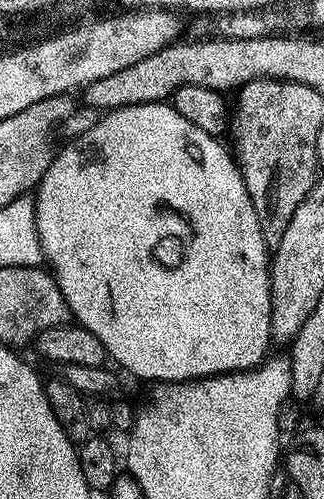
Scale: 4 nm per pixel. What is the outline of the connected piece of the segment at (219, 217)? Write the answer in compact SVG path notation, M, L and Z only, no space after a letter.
M162 101L105 112L100 121L90 127L90 131L73 136L71 140L61 153L59 150L53 156L34 193L40 246L56 278L56 286L66 299L69 314L85 329L98 335L104 344L105 354L111 360L113 357L125 374L133 373L144 381L198 381L201 377L217 377L220 373L240 373L244 369L257 368L265 360L263 357L268 353L268 345L273 344L270 253L264 250L266 242L258 211L254 211L254 203L246 191L244 176L235 156L229 150L227 153L217 138L206 135L206 131L194 127L194 123L182 119L171 104Z

